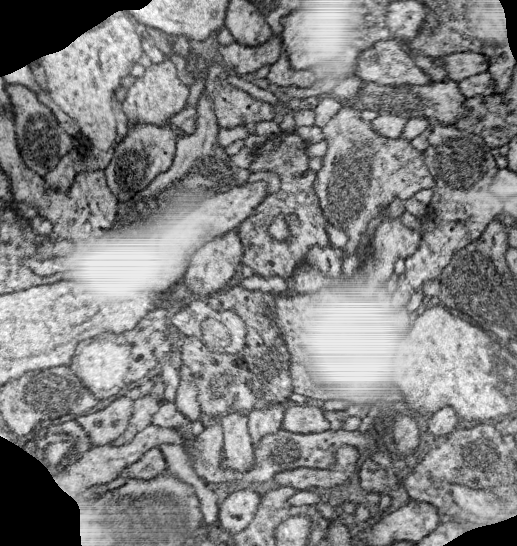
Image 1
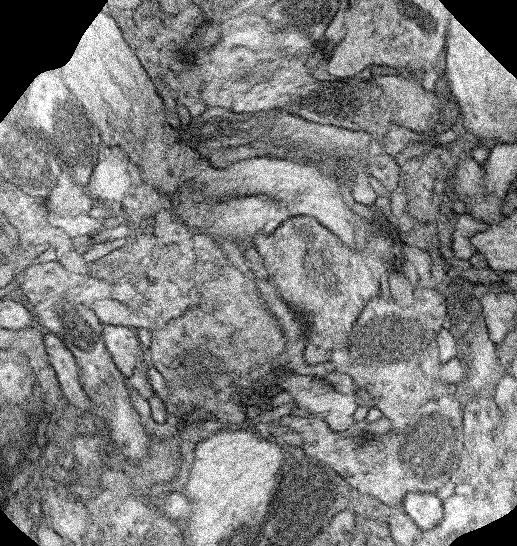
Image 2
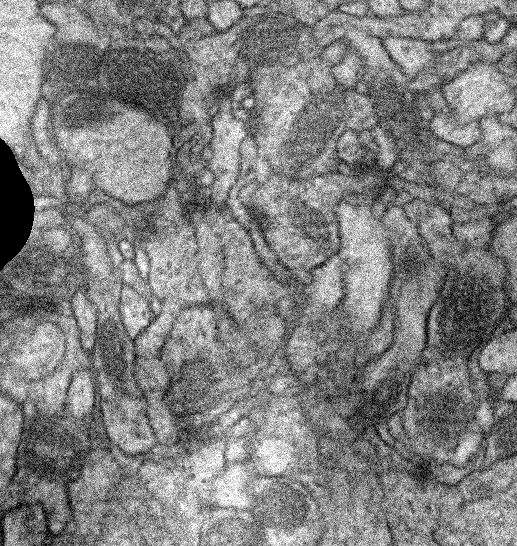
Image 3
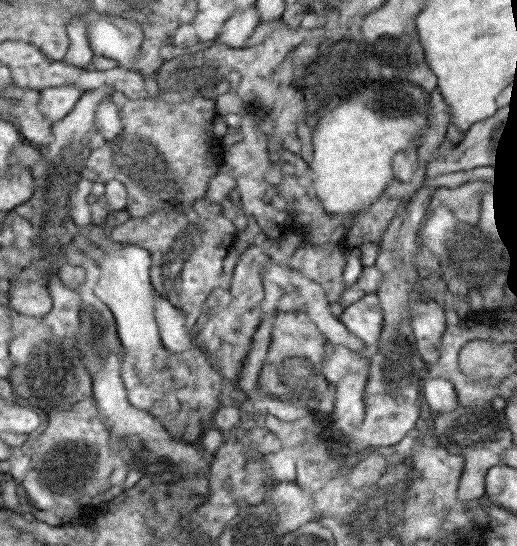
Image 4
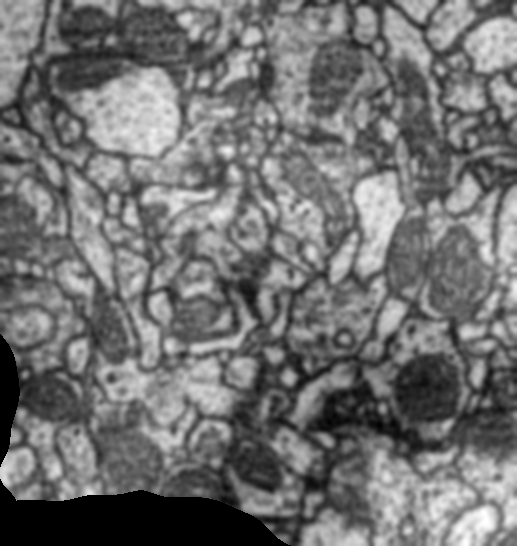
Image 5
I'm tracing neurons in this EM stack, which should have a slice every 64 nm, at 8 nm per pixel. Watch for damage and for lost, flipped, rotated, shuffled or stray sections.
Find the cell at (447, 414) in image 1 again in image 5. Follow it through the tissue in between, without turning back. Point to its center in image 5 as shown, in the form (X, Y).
(70, 130)

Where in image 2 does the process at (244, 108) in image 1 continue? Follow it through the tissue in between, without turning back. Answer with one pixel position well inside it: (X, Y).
(413, 175)

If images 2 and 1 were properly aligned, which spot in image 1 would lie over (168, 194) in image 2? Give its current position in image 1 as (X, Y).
(149, 308)

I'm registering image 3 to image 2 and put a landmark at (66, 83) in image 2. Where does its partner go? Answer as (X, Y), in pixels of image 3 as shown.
(311, 531)

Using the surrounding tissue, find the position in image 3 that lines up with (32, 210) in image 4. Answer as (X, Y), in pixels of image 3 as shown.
(436, 148)

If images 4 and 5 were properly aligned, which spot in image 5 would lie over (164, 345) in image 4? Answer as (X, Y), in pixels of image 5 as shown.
(344, 280)

